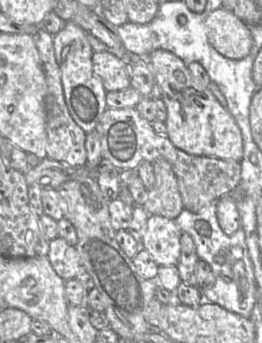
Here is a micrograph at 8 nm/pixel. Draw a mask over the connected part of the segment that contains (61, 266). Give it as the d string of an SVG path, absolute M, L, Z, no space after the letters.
M63 238L49 241L47 258L54 271L65 281L75 279L81 267L78 251Z

